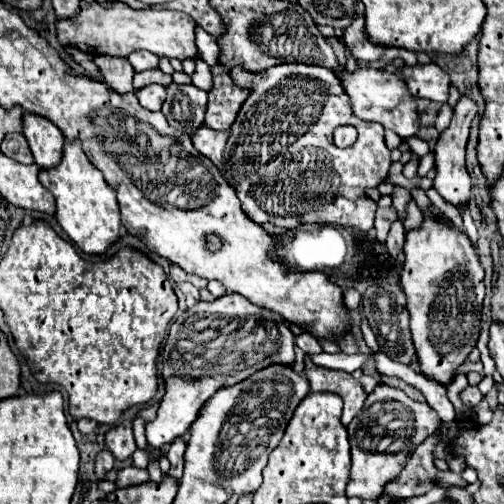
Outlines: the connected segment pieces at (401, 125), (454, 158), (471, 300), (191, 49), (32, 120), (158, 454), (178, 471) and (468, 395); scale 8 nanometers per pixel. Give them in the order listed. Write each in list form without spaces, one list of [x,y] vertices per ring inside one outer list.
[[[358,66],[358,70],[354,74],[340,74],[342,78],[342,86],[346,90],[346,94],[352,100],[352,108],[354,114],[360,120],[366,122],[378,122],[384,128],[396,132],[400,138],[410,138],[416,136],[420,130],[420,116],[418,116],[418,104],[414,100],[414,96],[410,94],[410,90],[406,88],[406,82],[390,72],[382,72],[382,70],[372,70],[366,66]]]
[[[462,96],[454,108],[454,116],[452,122],[448,126],[448,130],[444,130],[438,138],[436,150],[434,150],[434,160],[436,160],[436,178],[434,178],[434,188],[436,192],[450,204],[454,204],[456,208],[466,206],[470,200],[470,174],[466,172],[466,164],[464,164],[464,152],[466,152],[466,142],[468,142],[468,130],[470,130],[470,122],[476,116],[476,104],[474,100]]]
[[[430,216],[424,218],[420,230],[406,234],[404,254],[406,260],[400,284],[408,300],[406,308],[410,312],[410,332],[420,362],[420,374],[448,386],[480,334],[484,270],[468,236]]]
[[[92,2],[80,4],[80,14],[70,20],[58,20],[58,42],[62,46],[74,46],[92,56],[108,54],[108,56],[130,56],[136,50],[148,50],[156,56],[166,58],[200,58],[200,50],[196,46],[196,24],[184,12],[174,10],[132,10],[122,2]]]
[[[24,114],[24,136],[30,144],[36,164],[42,170],[58,166],[58,162],[62,160],[62,146],[66,140],[52,122],[44,120],[42,116]]]
[[[136,448],[136,452],[132,454],[132,460],[134,460],[134,466],[138,466],[138,468],[146,468],[148,466],[148,462],[152,460],[152,458],[162,458],[164,456],[164,450],[162,448],[146,448],[146,450],[140,450],[140,448]]]
[[[176,438],[170,448],[168,448],[168,454],[166,458],[170,460],[170,470],[168,470],[168,476],[174,478],[176,482],[182,478],[182,468],[184,468],[184,450],[186,450],[186,442],[182,438]]]
[[[468,386],[462,394],[460,394],[460,398],[462,398],[462,402],[466,404],[466,406],[476,406],[480,400],[482,400],[482,392],[478,390],[478,386]]]

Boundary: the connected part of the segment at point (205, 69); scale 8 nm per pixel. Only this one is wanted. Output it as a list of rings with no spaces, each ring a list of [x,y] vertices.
[[[196,60],[196,72],[192,76],[192,84],[196,88],[204,88],[208,92],[212,88],[212,76],[210,76],[210,66],[204,60]]]

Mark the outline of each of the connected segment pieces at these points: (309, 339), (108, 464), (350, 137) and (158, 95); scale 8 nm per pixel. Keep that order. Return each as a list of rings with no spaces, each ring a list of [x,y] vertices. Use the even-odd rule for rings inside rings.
[[[310,332],[300,334],[300,336],[296,338],[296,344],[298,344],[306,354],[318,354],[318,352],[322,352],[322,348],[320,348],[318,340],[316,340]]]
[[[102,450],[96,456],[96,476],[100,480],[106,480],[106,474],[112,470],[112,466],[114,466],[114,456],[110,454],[110,450]]]
[[[338,126],[334,130],[334,144],[338,148],[348,148],[356,140],[356,130],[352,126]]]
[[[150,84],[150,86],[142,88],[142,90],[138,90],[136,96],[138,96],[138,100],[140,100],[140,104],[144,108],[156,112],[156,110],[162,108],[162,104],[166,100],[166,88],[160,86],[160,84]]]

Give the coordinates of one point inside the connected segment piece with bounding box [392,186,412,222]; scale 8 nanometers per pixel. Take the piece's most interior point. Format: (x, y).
(401, 196)

